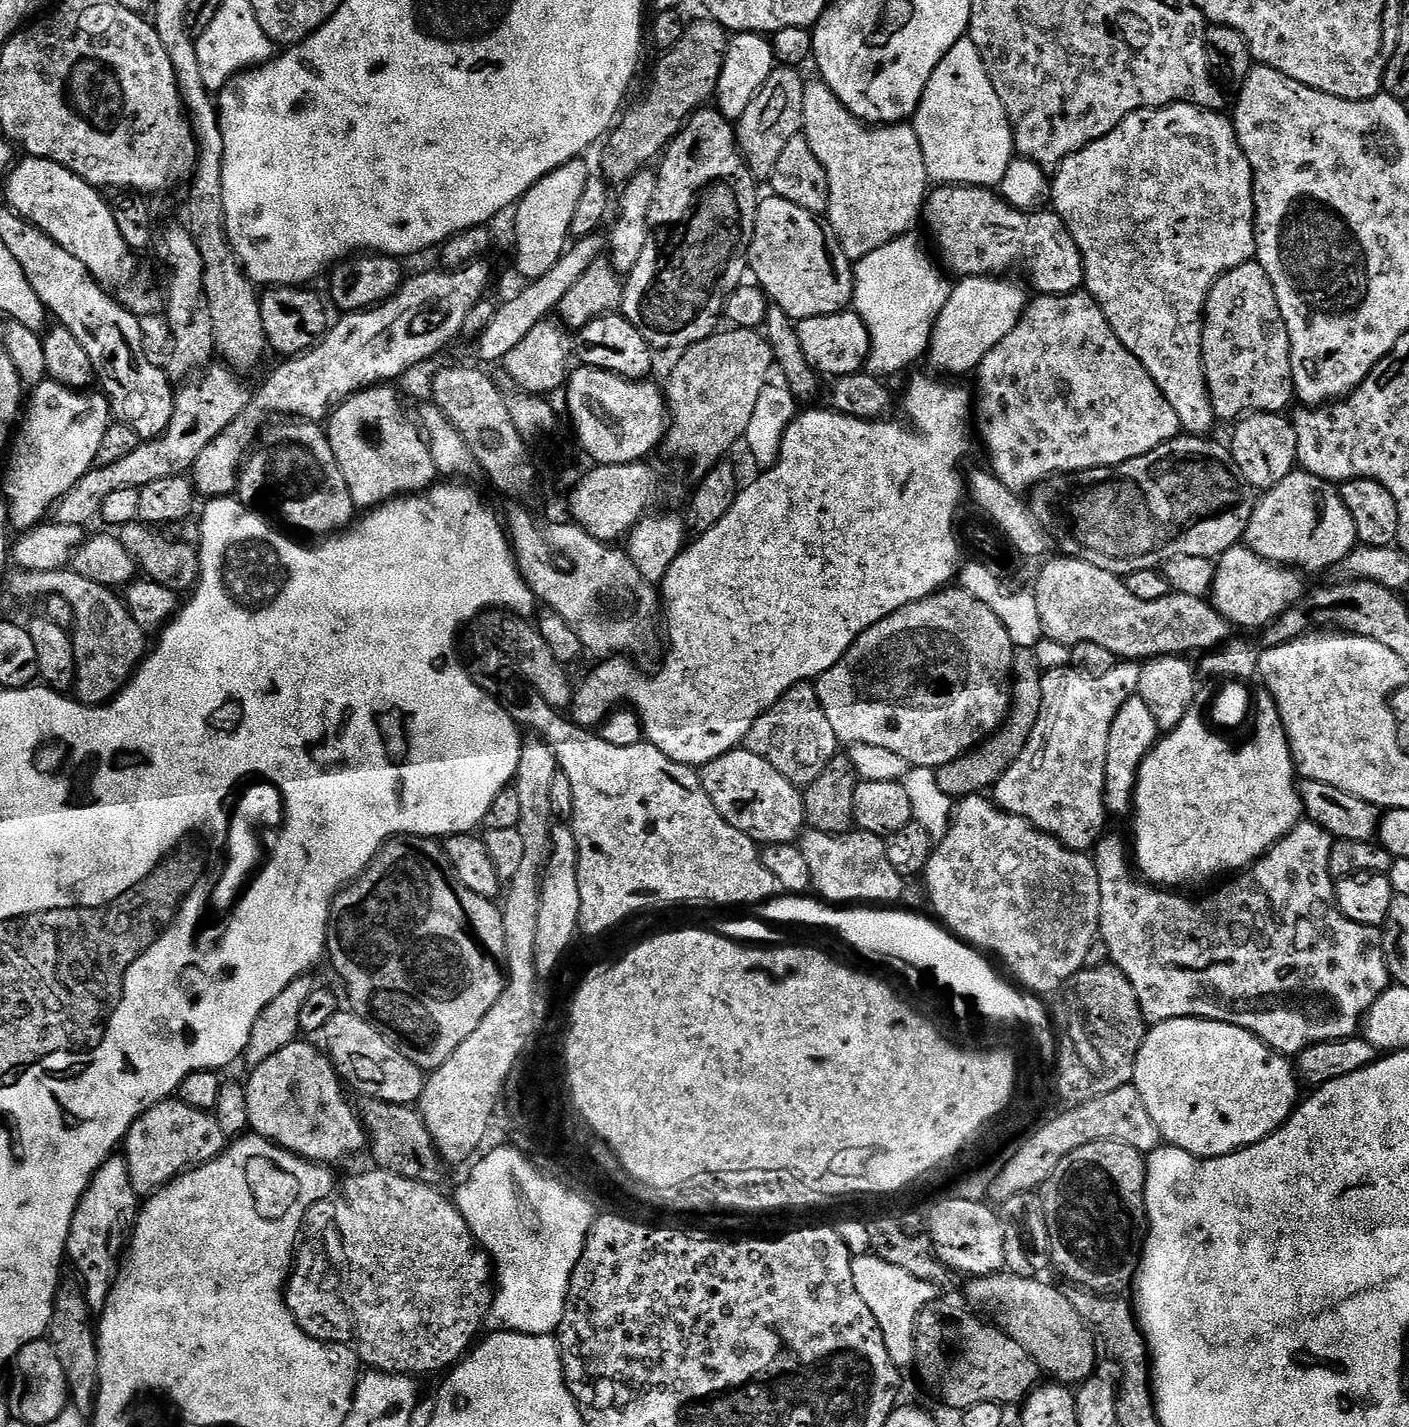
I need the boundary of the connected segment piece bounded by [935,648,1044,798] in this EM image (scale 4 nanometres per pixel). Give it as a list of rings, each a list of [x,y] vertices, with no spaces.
[[[1016,648],[1012,657],[1012,706],[1008,716],[997,732],[993,732],[979,748],[973,748],[965,756],[959,756],[954,762],[946,762],[946,766],[935,769],[938,787],[942,794],[953,798],[963,798],[987,793],[996,787],[1008,772],[1008,767],[1021,759],[1025,754],[1024,747],[1032,740],[1032,735],[1042,724],[1042,678],[1044,672],[1040,667],[1035,651],[1030,648]]]

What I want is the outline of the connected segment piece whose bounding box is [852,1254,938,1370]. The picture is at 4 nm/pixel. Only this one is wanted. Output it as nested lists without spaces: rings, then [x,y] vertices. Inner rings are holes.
[[[871,1254],[857,1255],[852,1261],[852,1269],[854,1286],[858,1294],[862,1294],[862,1302],[866,1302],[866,1306],[870,1306],[870,1314],[878,1318],[882,1338],[886,1338],[886,1354],[890,1354],[890,1362],[894,1362],[901,1370],[911,1369],[916,1363],[916,1330],[922,1319],[922,1313],[931,1305],[928,1303],[938,1296],[937,1288],[933,1284],[922,1282],[922,1278],[914,1278],[914,1274],[906,1274],[906,1270],[898,1270],[898,1266],[890,1266],[890,1262]]]

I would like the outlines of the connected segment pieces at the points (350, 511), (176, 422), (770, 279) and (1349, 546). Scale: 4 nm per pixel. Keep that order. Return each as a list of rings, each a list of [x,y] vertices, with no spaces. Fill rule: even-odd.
[[[288,418],[283,422],[285,424],[269,423],[263,429],[258,443],[240,466],[235,495],[241,504],[292,534],[309,532],[315,538],[324,538],[345,531],[357,519],[358,509],[354,498],[350,498],[342,466],[338,466],[338,458],[334,458],[327,431],[319,423],[299,418]]]
[[[216,362],[203,369],[184,389],[175,393],[172,402],[170,426],[155,440],[141,442],[132,453],[119,462],[110,462],[110,466],[93,466],[68,493],[54,505],[55,523],[84,528],[93,519],[99,517],[102,502],[115,494],[117,490],[127,488],[145,488],[150,482],[159,482],[162,478],[174,478],[191,473],[194,462],[238,414],[248,409],[254,395],[233,369]]]
[[[771,194],[765,196],[765,200],[763,197],[756,205],[754,234],[752,241],[748,243],[746,268],[750,276],[753,276],[751,279],[769,301],[780,307],[793,322],[845,311],[852,303],[854,268],[844,256],[844,252],[839,246],[834,246],[825,225],[812,213],[802,210],[802,206],[794,206],[794,202],[786,202],[786,198]]]
[[[1293,470],[1289,476],[1282,478],[1282,482],[1278,482],[1278,486],[1267,489],[1257,499],[1243,543],[1262,559],[1304,574],[1324,572],[1335,564],[1336,567],[1343,565],[1345,558],[1358,546],[1354,518],[1350,518],[1350,510],[1346,510],[1346,502],[1342,502],[1339,487],[1333,481],[1323,480],[1303,470]]]

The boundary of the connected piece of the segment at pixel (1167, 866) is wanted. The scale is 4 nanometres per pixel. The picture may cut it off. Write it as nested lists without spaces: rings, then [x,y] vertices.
[[[1267,692],[1260,700],[1260,736],[1256,736],[1256,744],[1248,744],[1240,752],[1212,740],[1200,728],[1198,712],[1188,712],[1180,725],[1161,735],[1148,752],[1136,776],[1130,808],[1132,836],[1136,839],[1134,864],[1147,883],[1180,890],[1183,884],[1200,884],[1223,872],[1239,874],[1251,868],[1302,820],[1298,773],[1274,698]]]

